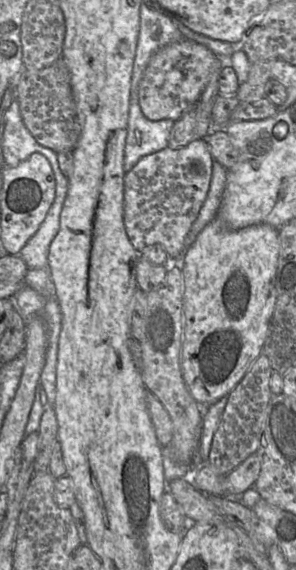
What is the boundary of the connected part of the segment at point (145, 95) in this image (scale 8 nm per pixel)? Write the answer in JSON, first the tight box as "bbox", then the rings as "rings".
{"bbox":[139,38,225,121],"rings":[[[183,38],[158,50],[150,59],[139,83],[139,105],[143,115],[153,121],[177,121],[188,109],[195,107],[210,76],[220,71],[225,60],[207,47]]]}

